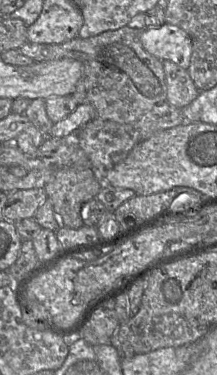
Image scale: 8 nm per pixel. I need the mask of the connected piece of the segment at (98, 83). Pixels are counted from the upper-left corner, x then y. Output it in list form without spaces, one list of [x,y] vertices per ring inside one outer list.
[[[124,26],[86,39],[77,37],[61,44],[35,44],[27,41],[19,50],[34,62],[60,59],[82,62],[84,74],[72,97],[78,104],[92,105],[96,118],[128,124],[137,121],[167,99],[163,63],[143,48],[141,31]]]

